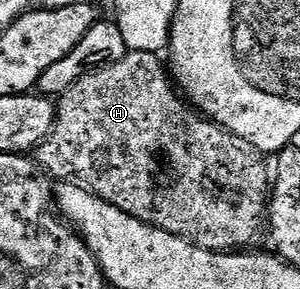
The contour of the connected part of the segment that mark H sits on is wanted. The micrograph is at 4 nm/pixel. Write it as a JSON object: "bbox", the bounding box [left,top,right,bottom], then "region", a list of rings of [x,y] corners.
{"bbox":[33,51,269,252],"region":[[[130,51],[124,58],[117,60],[117,64],[102,66],[100,70],[91,70],[77,84],[73,84],[66,92],[58,95],[55,123],[49,132],[49,136],[34,151],[33,158],[40,170],[46,172],[52,179],[75,182],[78,186],[84,186],[89,192],[93,192],[101,200],[121,208],[129,216],[141,220],[150,226],[161,228],[173,236],[181,236],[189,240],[193,245],[206,250],[216,252],[239,252],[247,246],[259,234],[259,229],[264,229],[265,219],[269,214],[269,182],[267,186],[267,166],[262,157],[246,142],[229,133],[224,126],[212,122],[210,118],[203,117],[184,95],[173,85],[173,79],[165,65],[164,59],[159,54],[149,52]]]}

